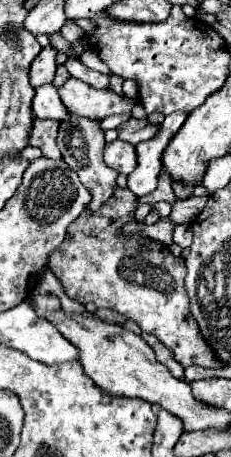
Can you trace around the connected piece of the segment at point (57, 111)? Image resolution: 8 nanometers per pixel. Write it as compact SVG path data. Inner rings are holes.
M41 85L35 89L33 115L39 119L55 119L55 121L63 121L69 117L69 111L63 105L55 85Z

